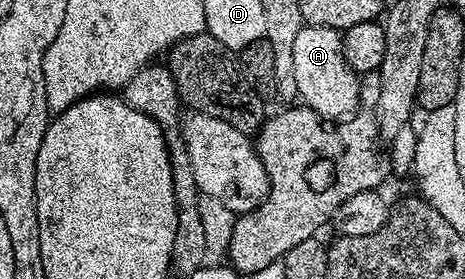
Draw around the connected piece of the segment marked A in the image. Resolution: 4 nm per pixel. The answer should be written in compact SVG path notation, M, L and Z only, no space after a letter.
M304 24L303 29L297 31L297 40L293 43L293 79L301 101L303 97L302 104L332 123L352 116L359 109L361 77L345 63L340 30L327 25Z

